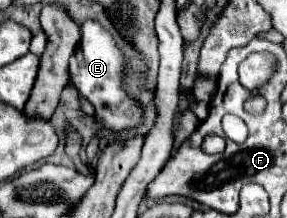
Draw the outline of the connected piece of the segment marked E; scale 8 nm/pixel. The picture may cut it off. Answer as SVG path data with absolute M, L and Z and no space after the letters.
M86 21L82 25L82 39L78 45L76 59L70 59L70 77L82 97L86 97L94 105L94 117L102 127L122 131L128 127L136 127L142 121L140 105L130 99L122 89L122 55L110 37L110 33L96 21Z

